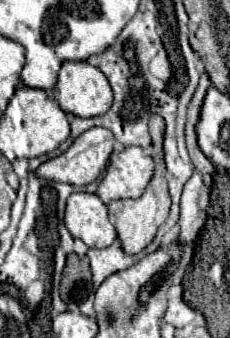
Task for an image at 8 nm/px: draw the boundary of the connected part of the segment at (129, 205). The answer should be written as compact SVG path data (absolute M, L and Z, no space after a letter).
M152 114L152 118L150 118L150 136L152 136L152 158L156 162L156 172L154 172L146 192L136 200L114 200L108 204L112 224L116 226L118 238L122 242L122 250L126 254L140 254L154 240L160 224L164 224L164 220L168 218L168 212L170 212L170 194L168 194L168 184L164 178L166 166L164 166L164 152L162 152L164 118L158 114Z

